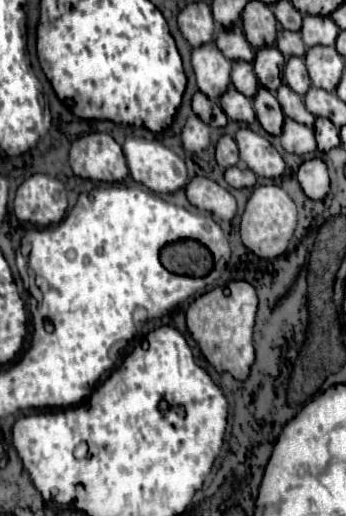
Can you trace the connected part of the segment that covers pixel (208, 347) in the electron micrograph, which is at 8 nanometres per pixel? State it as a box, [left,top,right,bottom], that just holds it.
[187,281,257,381]

